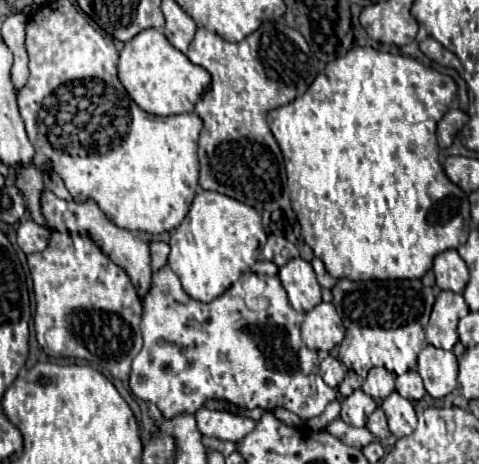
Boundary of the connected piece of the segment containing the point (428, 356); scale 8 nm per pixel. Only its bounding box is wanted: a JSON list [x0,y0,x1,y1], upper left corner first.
[419,344,457,398]

